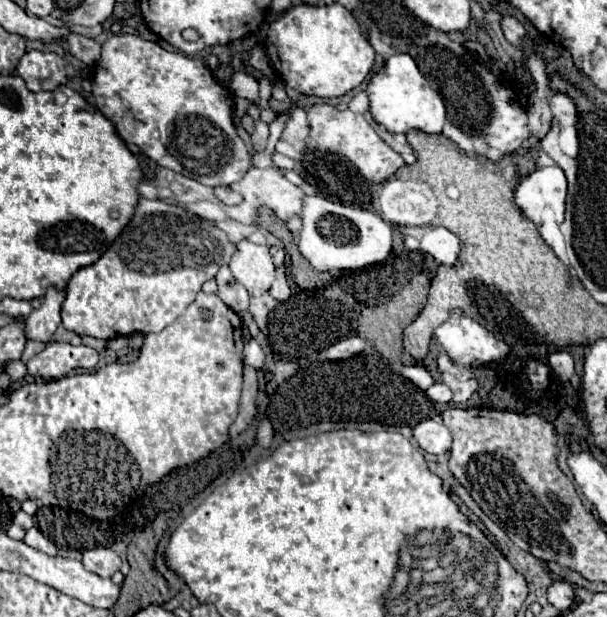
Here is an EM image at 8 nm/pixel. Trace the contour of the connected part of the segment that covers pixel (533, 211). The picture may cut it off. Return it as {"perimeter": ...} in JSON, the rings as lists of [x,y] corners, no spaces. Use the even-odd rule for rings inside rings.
{"perimeter":[[[557,165],[535,169],[513,189],[515,205],[535,225],[541,225],[549,219],[561,223],[565,215],[565,195],[567,179]]]}

